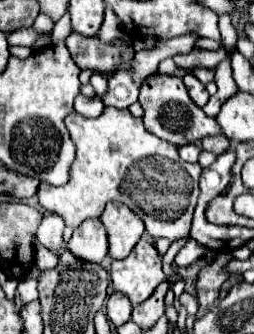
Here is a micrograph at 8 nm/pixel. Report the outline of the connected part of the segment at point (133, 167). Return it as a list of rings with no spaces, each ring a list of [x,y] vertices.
[[[106,107],[98,119],[86,119],[78,113],[70,113],[64,119],[64,123],[76,145],[76,159],[74,159],[74,165],[70,167],[70,181],[66,185],[54,189],[54,185],[42,183],[38,187],[36,197],[42,209],[58,213],[68,227],[76,229],[88,219],[98,219],[108,201],[120,201],[128,205],[144,221],[146,233],[152,235],[154,239],[164,237],[168,241],[174,241],[188,235],[192,211],[200,193],[198,179],[200,179],[202,167],[198,163],[182,161],[174,145],[170,145],[168,141],[162,141],[160,137],[154,137],[154,133],[150,133],[144,127],[142,117],[134,117],[130,111],[118,111],[114,107]]]

